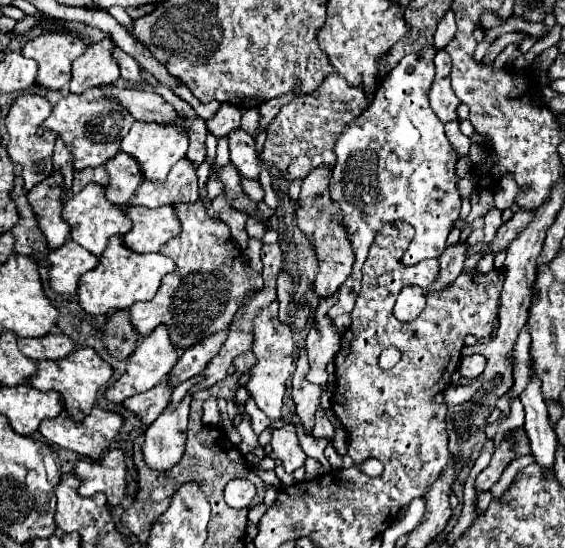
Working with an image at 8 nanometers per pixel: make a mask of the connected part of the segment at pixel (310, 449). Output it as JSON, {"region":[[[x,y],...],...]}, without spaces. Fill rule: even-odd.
{"region":[[[295,426],[302,450],[306,453],[307,456],[313,457],[321,463],[322,468],[320,468],[320,475],[329,473],[332,468],[324,456],[324,450],[329,442],[326,441],[326,439],[317,440],[312,435],[305,435],[302,426]]]}

